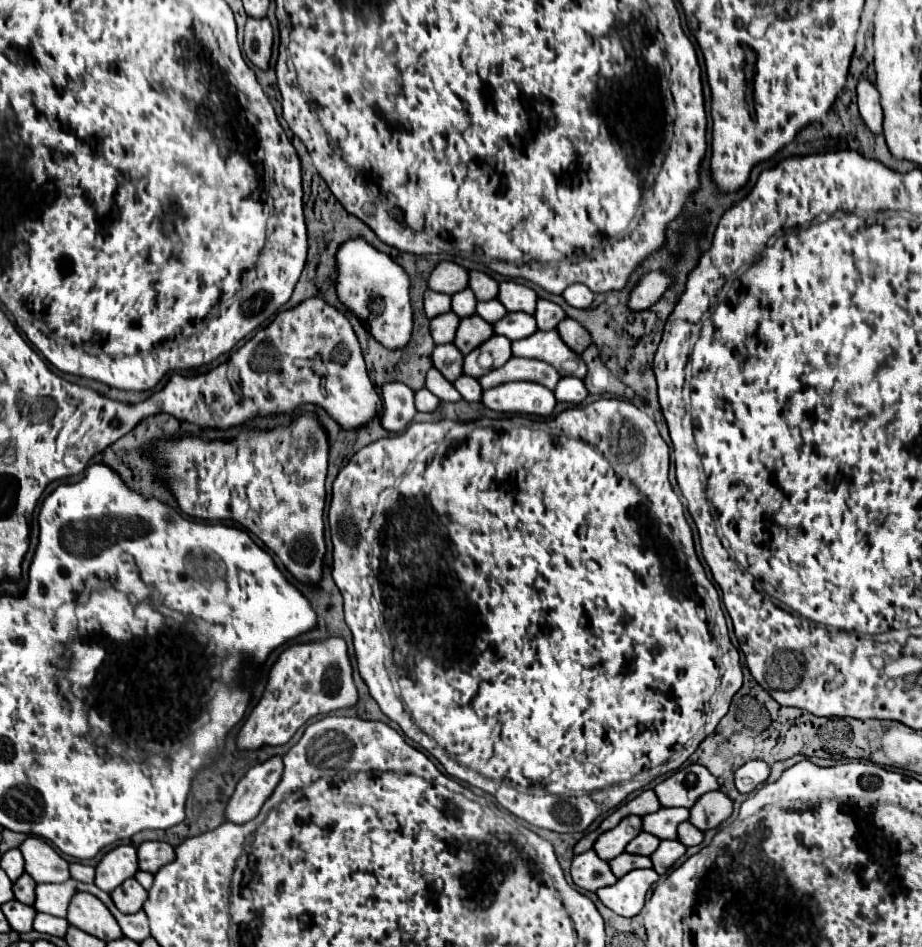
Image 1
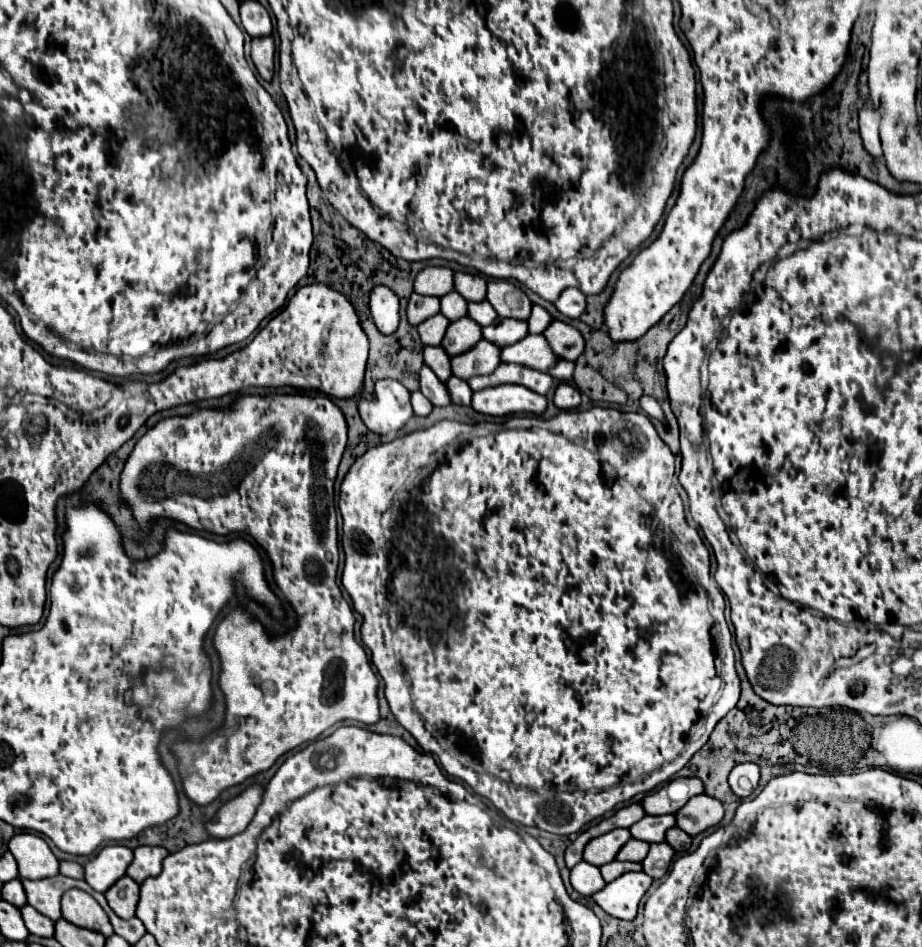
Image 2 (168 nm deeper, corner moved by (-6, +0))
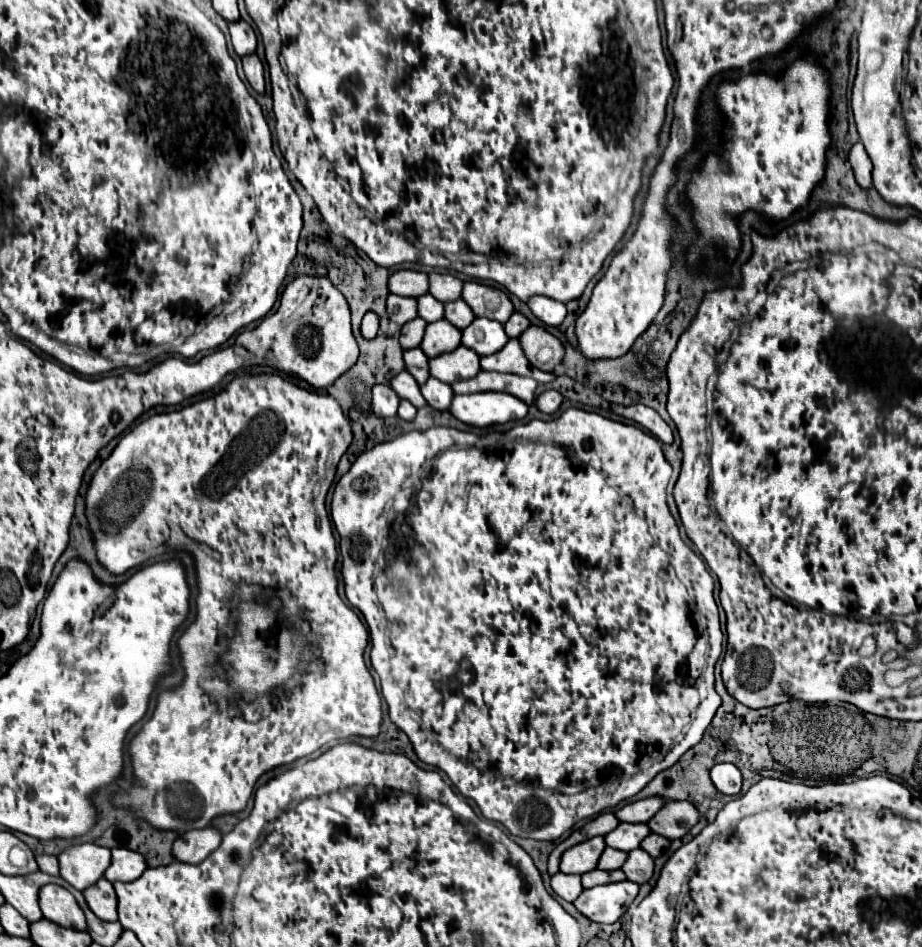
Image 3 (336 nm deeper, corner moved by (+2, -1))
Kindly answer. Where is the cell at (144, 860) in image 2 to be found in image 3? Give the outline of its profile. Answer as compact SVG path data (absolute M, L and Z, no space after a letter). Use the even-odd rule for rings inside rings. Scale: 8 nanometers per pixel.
M113 848L111 850L111 866L105 870L105 878L109 882L121 880L131 882L143 874L147 864L143 864L143 856L137 852L127 852L127 848Z

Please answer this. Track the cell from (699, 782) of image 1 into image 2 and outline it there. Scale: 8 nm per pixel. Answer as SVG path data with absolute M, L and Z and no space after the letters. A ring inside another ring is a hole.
M679 777L659 791L653 791L645 795L641 801L647 815L665 815L665 813L677 813L691 797L705 793L703 781L699 777Z

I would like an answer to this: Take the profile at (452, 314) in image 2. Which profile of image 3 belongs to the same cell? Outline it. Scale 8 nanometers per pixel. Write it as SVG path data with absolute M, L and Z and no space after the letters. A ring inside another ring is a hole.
M423 294L417 298L417 314L425 322L437 322L443 318L443 304L431 294Z

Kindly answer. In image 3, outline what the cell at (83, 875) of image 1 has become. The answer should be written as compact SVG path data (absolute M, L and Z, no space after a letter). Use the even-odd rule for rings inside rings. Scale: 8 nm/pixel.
M41 854L41 856L35 856L37 860L37 866L41 872L45 874L51 874L51 876L57 876L59 874L59 862L55 856L47 856L47 854Z

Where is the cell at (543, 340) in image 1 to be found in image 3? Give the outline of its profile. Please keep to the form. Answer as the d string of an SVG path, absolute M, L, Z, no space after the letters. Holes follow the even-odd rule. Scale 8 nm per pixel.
M509 340L503 346L503 350L495 352L491 356L483 356L481 368L487 372L511 372L511 374L519 374L519 376L531 376L539 384L547 384L547 382L555 380L555 374L531 368L529 360L523 356L519 340Z

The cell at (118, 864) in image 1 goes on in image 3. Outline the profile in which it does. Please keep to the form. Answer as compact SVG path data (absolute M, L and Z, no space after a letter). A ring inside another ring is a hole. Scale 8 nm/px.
M77 844L77 846L69 846L65 848L59 856L59 876L69 882L73 888L83 890L91 884L95 884L99 878L103 878L103 872L107 870L107 866L111 864L111 852L97 846L97 844Z

